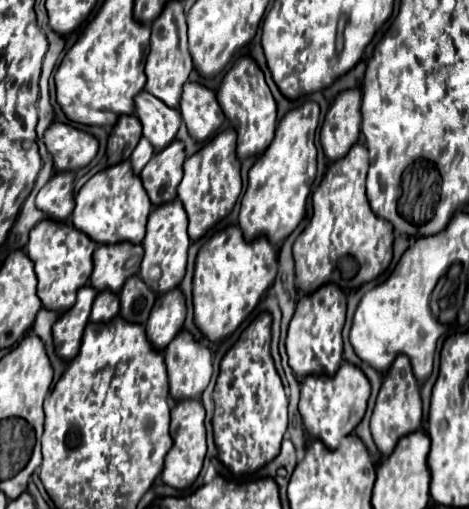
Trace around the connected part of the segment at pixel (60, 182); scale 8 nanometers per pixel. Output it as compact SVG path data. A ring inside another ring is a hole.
M56 172L38 192L36 206L52 220L66 220L74 210L74 174Z

